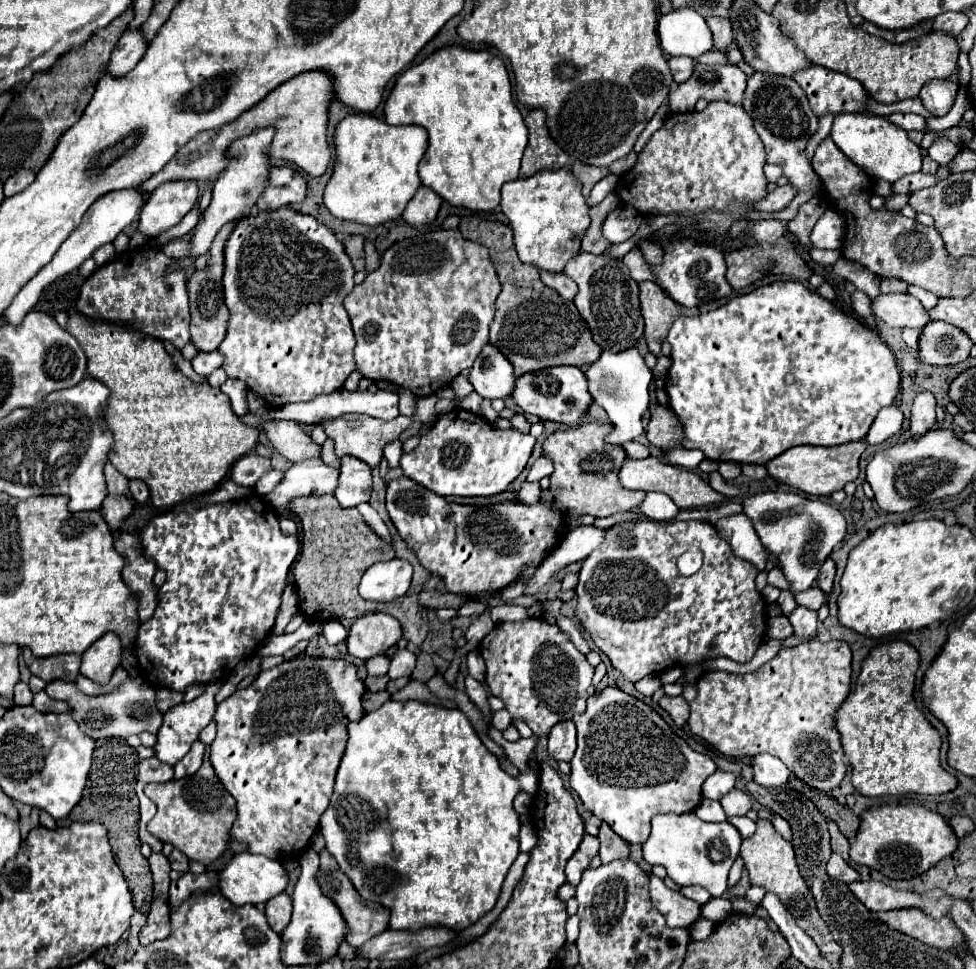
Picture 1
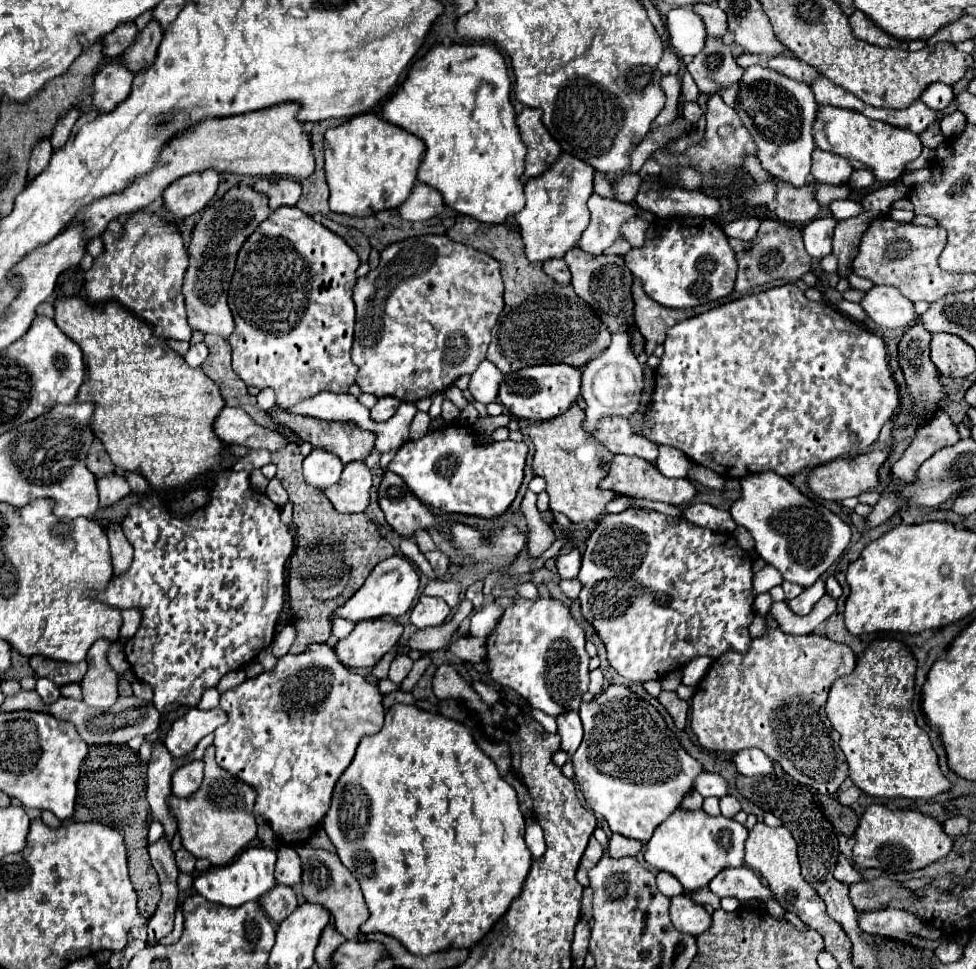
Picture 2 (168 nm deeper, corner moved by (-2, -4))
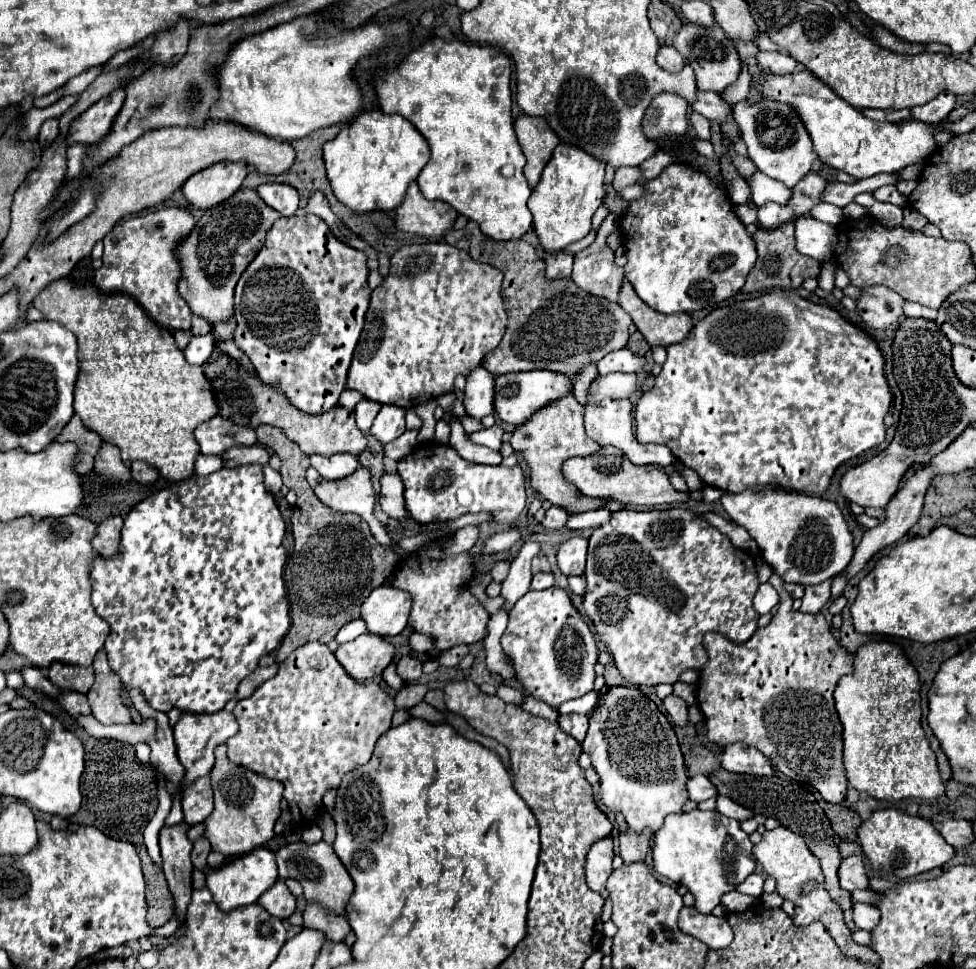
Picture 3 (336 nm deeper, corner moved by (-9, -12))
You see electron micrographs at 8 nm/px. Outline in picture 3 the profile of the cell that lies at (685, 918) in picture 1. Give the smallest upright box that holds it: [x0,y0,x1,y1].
[678,906,734,950]

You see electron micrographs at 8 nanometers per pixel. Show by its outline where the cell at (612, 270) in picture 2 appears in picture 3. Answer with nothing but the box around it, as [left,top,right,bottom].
[572,213,624,302]

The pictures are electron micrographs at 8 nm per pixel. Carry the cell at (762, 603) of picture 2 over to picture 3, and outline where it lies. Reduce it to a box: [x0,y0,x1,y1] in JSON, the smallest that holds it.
[696,574,854,804]

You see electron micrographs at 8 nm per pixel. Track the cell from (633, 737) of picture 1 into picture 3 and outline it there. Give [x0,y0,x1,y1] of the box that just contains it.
[582,686,688,832]

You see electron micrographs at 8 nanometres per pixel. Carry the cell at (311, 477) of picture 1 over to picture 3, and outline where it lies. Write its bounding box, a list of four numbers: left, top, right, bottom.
[310,454,358,480]

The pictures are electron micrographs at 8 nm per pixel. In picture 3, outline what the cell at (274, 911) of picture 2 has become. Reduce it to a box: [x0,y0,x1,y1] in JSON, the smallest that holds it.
[258,880,296,918]

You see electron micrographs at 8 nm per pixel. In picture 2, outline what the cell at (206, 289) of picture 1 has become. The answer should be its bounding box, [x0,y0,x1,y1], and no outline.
[183,184,271,340]

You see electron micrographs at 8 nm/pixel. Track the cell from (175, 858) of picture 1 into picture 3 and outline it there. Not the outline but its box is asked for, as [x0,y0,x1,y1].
[192,836,210,870]

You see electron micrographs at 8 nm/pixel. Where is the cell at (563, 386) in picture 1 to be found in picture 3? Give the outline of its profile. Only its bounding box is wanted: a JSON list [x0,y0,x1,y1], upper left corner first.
[494,370,572,424]

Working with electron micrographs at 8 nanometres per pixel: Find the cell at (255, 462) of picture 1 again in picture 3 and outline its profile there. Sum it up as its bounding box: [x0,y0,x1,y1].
[222,444,270,468]

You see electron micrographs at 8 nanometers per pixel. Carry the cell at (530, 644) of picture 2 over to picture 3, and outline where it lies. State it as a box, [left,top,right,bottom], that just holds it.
[502,586,598,708]

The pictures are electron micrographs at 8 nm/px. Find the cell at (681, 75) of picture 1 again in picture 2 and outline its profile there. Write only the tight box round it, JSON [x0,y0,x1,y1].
[659,52,681,76]

